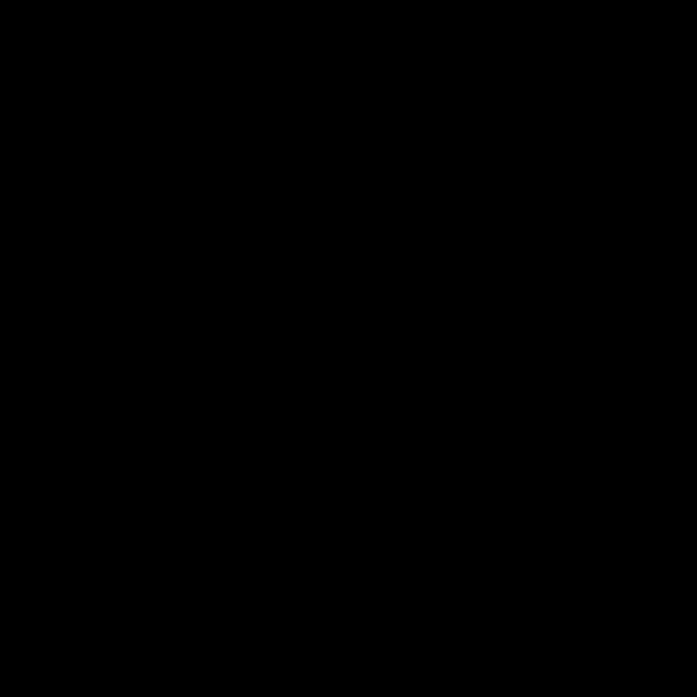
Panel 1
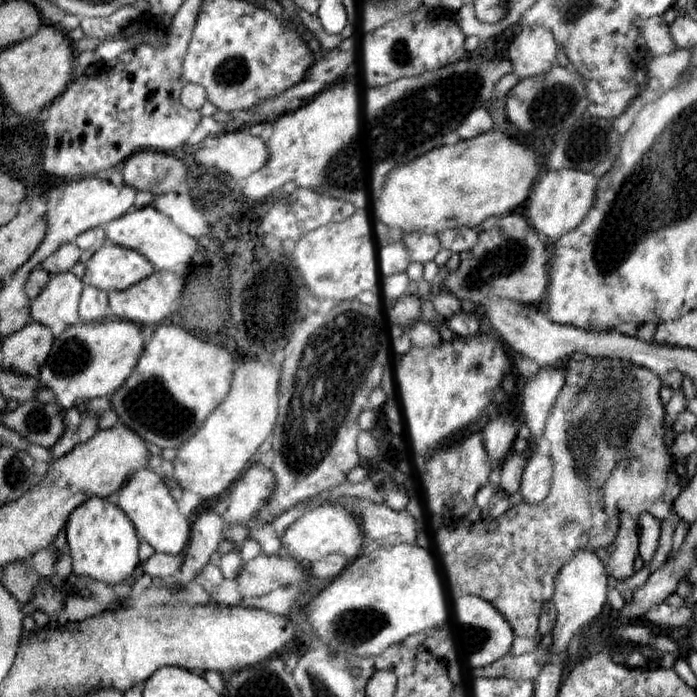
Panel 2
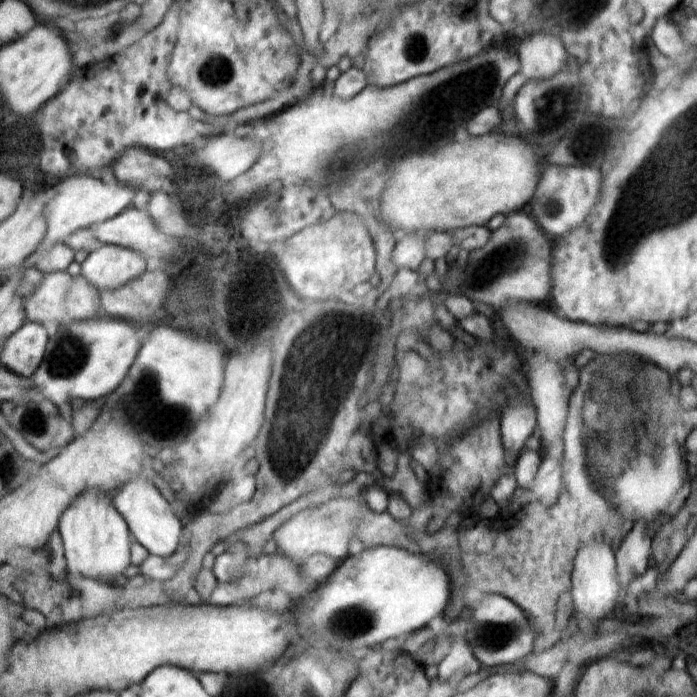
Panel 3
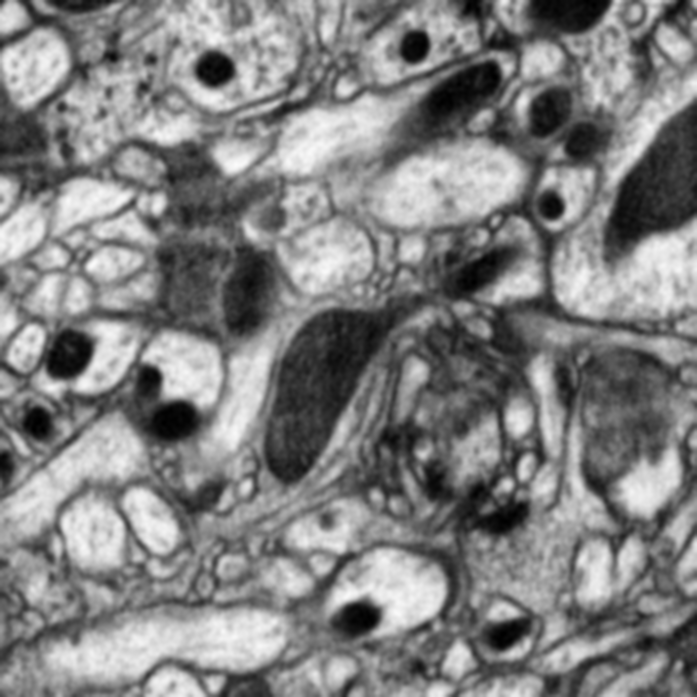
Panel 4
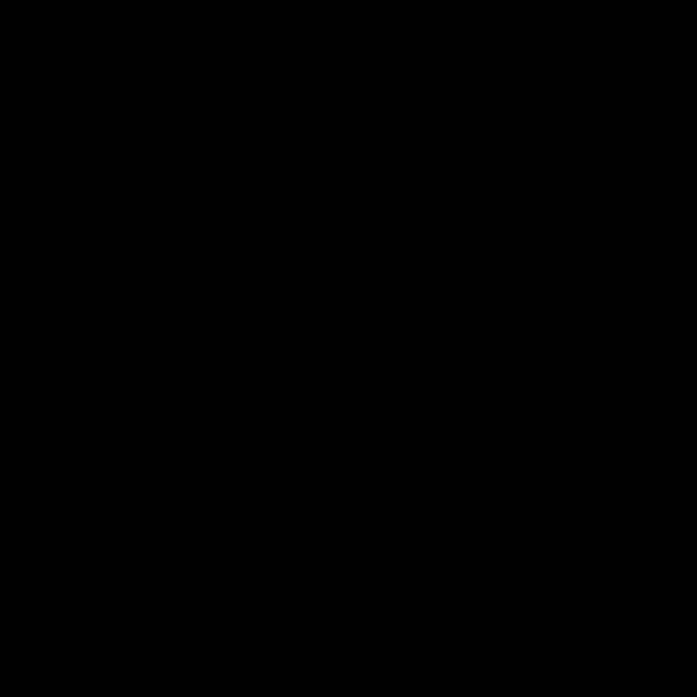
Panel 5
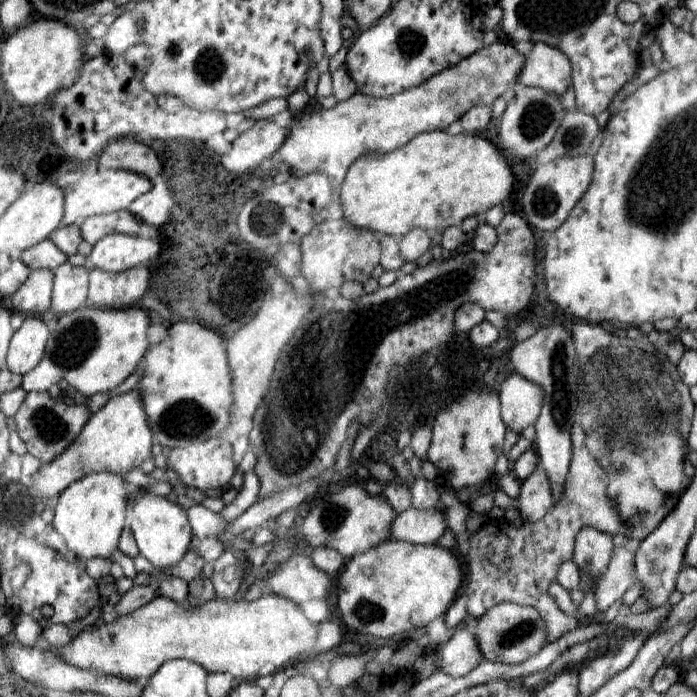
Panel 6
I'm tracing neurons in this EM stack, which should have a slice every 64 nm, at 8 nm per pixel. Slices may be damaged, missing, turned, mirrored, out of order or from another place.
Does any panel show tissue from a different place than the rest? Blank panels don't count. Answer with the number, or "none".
none

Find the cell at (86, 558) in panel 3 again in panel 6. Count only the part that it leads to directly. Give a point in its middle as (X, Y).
(92, 513)

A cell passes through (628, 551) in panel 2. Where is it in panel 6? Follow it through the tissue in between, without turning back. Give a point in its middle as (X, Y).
(621, 575)

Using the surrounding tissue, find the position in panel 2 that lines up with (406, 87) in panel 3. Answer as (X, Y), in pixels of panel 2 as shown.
(388, 90)

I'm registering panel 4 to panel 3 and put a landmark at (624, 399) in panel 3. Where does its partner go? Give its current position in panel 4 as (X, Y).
(624, 399)

